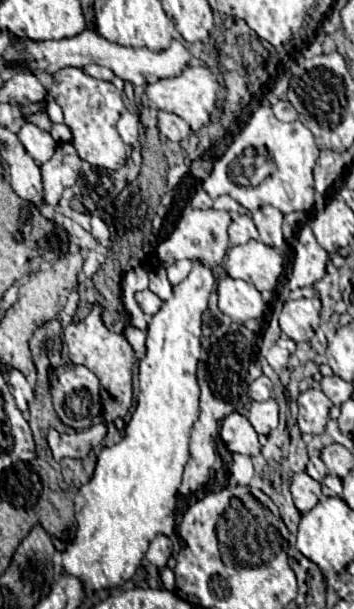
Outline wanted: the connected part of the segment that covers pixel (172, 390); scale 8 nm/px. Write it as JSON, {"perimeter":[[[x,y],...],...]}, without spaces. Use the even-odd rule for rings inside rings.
{"perimeter":[[[193,264],[193,270],[189,272],[189,276],[177,284],[173,288],[173,298],[163,302],[161,310],[157,314],[151,316],[151,322],[149,322],[149,332],[147,332],[147,356],[139,362],[139,396],[137,396],[137,406],[135,406],[135,412],[131,416],[131,420],[127,422],[127,432],[125,432],[125,438],[115,444],[115,446],[105,446],[97,458],[97,466],[95,466],[95,474],[93,478],[89,480],[89,484],[81,486],[77,496],[75,496],[75,518],[77,518],[77,534],[73,538],[71,544],[65,546],[63,550],[63,562],[61,562],[61,570],[63,574],[67,576],[75,576],[83,582],[85,590],[87,592],[99,592],[99,590],[105,590],[105,588],[113,588],[113,586],[121,586],[123,582],[127,582],[137,566],[141,564],[147,548],[149,548],[149,542],[157,536],[157,534],[165,534],[165,536],[173,536],[175,534],[175,502],[177,502],[177,488],[181,486],[181,476],[183,476],[183,468],[189,460],[189,434],[191,434],[191,428],[193,428],[193,422],[199,418],[199,386],[197,386],[197,378],[195,378],[195,370],[197,370],[197,360],[199,360],[199,354],[201,354],[201,316],[203,312],[207,310],[207,300],[209,300],[209,294],[215,286],[215,278],[213,278],[213,270],[211,268],[205,268],[201,264]]]}

